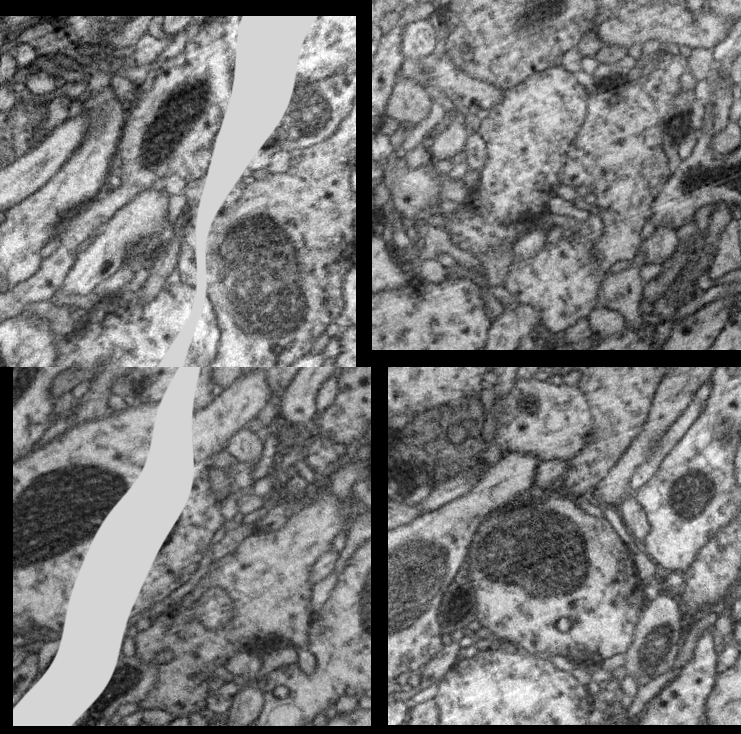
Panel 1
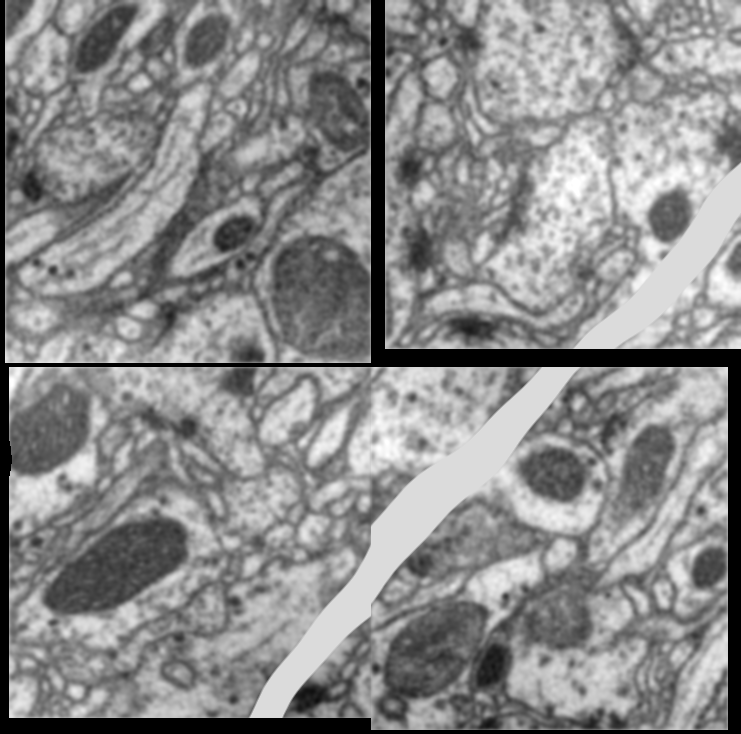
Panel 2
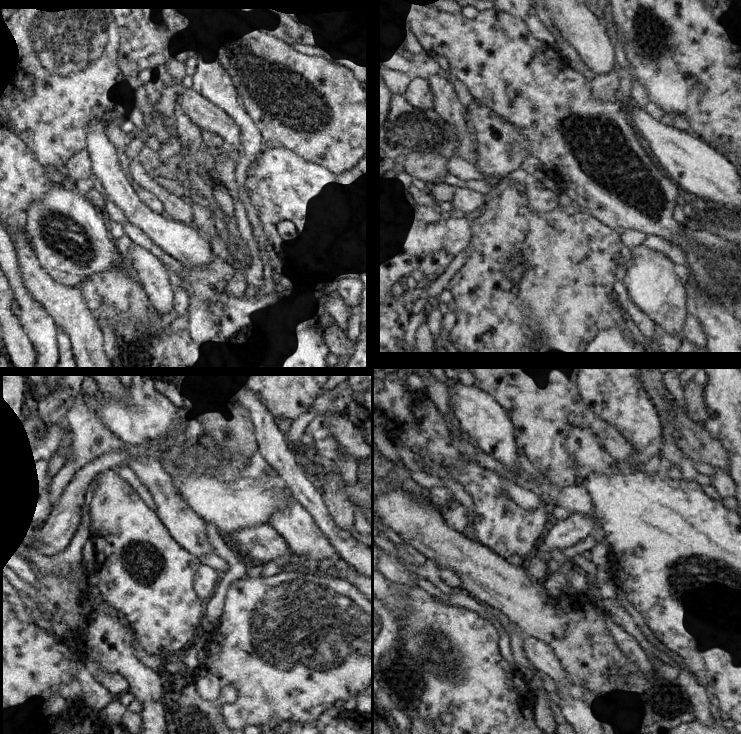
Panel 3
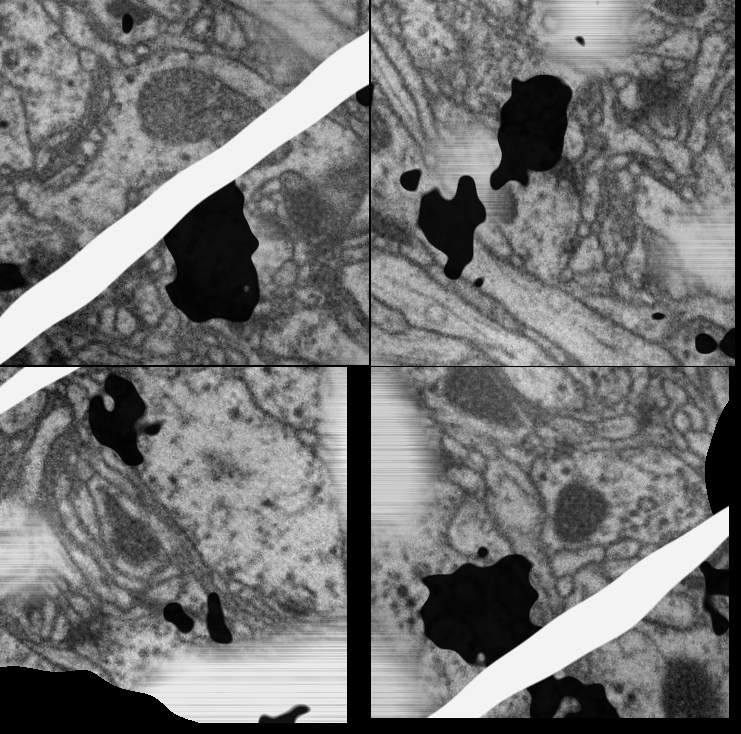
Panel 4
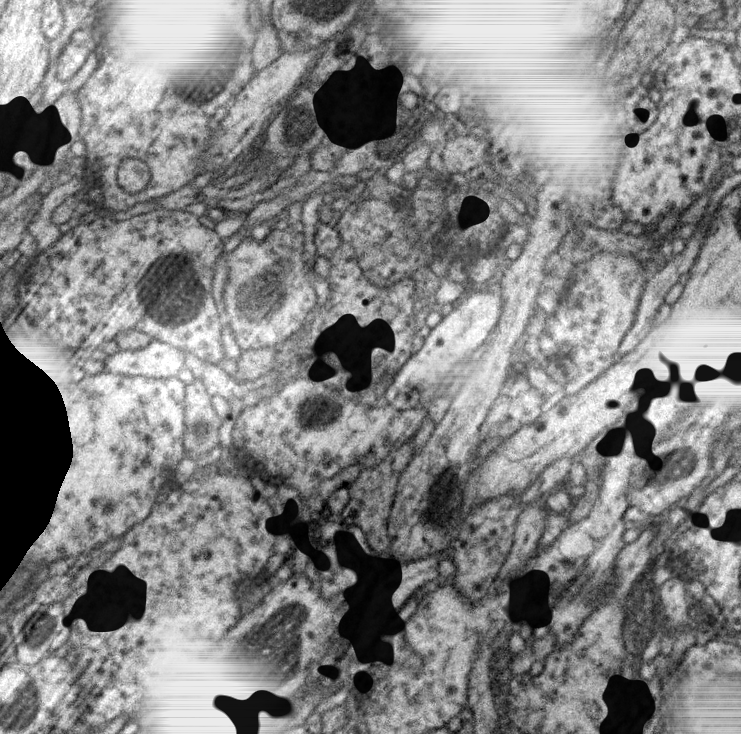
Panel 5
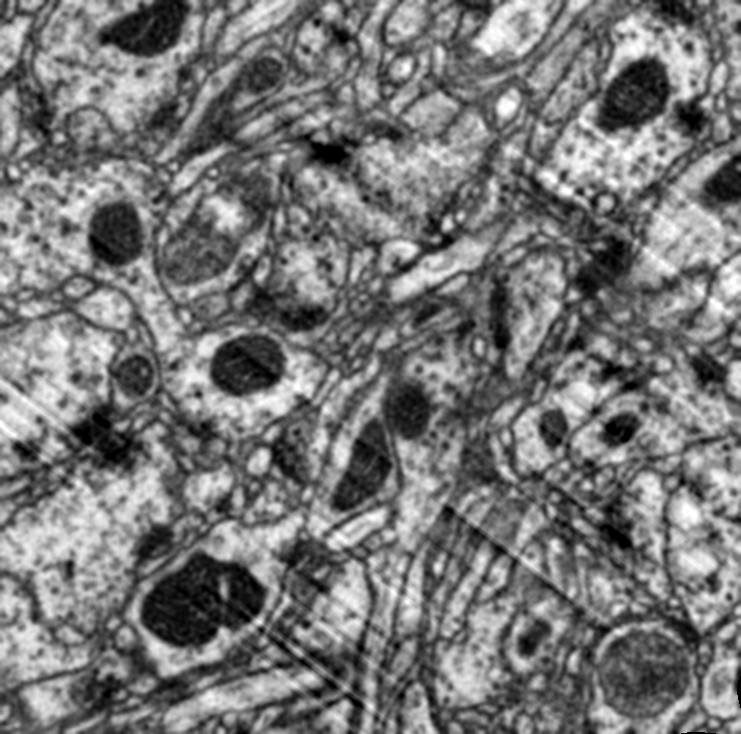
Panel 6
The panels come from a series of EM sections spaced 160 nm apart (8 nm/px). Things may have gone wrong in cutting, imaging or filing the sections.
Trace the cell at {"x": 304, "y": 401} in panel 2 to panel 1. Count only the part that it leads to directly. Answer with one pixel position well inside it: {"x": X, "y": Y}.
{"x": 68, "y": 512}

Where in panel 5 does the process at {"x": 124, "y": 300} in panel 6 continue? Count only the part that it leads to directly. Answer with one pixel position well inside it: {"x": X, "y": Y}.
{"x": 156, "y": 361}

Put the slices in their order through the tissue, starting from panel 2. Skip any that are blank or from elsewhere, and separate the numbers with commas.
2, 1, 3, 4, 5, 6

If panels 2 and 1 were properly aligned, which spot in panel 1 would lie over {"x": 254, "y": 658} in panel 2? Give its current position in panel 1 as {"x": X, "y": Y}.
{"x": 238, "y": 628}

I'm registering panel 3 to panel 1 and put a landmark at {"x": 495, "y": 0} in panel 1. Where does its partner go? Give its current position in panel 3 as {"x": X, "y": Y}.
{"x": 335, "y": 79}

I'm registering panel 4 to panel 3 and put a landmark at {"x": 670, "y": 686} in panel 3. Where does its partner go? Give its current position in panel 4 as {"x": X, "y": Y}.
{"x": 184, "y": 557}

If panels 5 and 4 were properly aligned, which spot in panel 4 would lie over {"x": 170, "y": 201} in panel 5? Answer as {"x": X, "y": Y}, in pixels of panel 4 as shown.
{"x": 568, "y": 425}

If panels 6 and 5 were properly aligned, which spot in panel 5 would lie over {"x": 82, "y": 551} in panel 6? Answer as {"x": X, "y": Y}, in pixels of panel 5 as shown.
{"x": 160, "y": 609}

